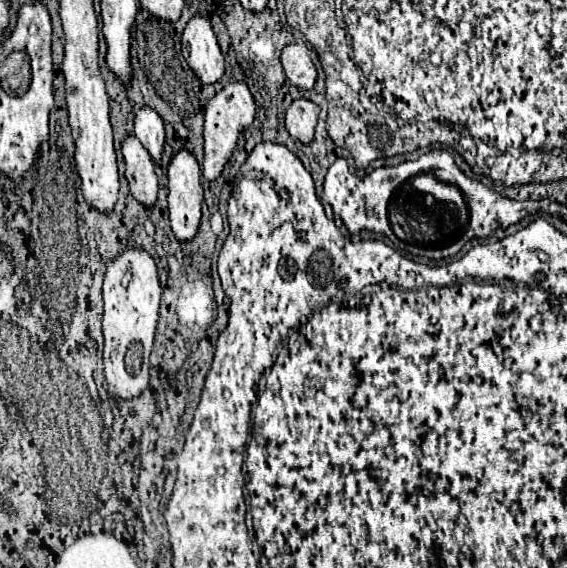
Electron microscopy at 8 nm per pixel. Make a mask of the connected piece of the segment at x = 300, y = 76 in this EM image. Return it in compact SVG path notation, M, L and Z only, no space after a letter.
M290 43L282 51L282 67L290 83L300 91L310 91L316 83L316 67L304 43Z

